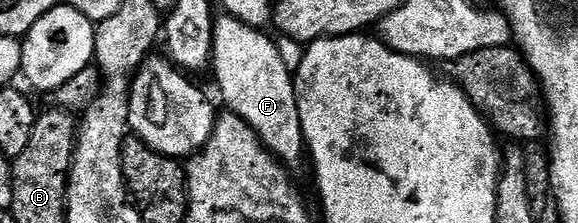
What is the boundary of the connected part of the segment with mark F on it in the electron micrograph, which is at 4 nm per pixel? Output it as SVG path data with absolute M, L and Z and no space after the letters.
M219 16L213 22L210 65L227 108L247 123L263 146L281 162L294 163L302 155L302 125L296 89L279 49L264 33L240 19Z

